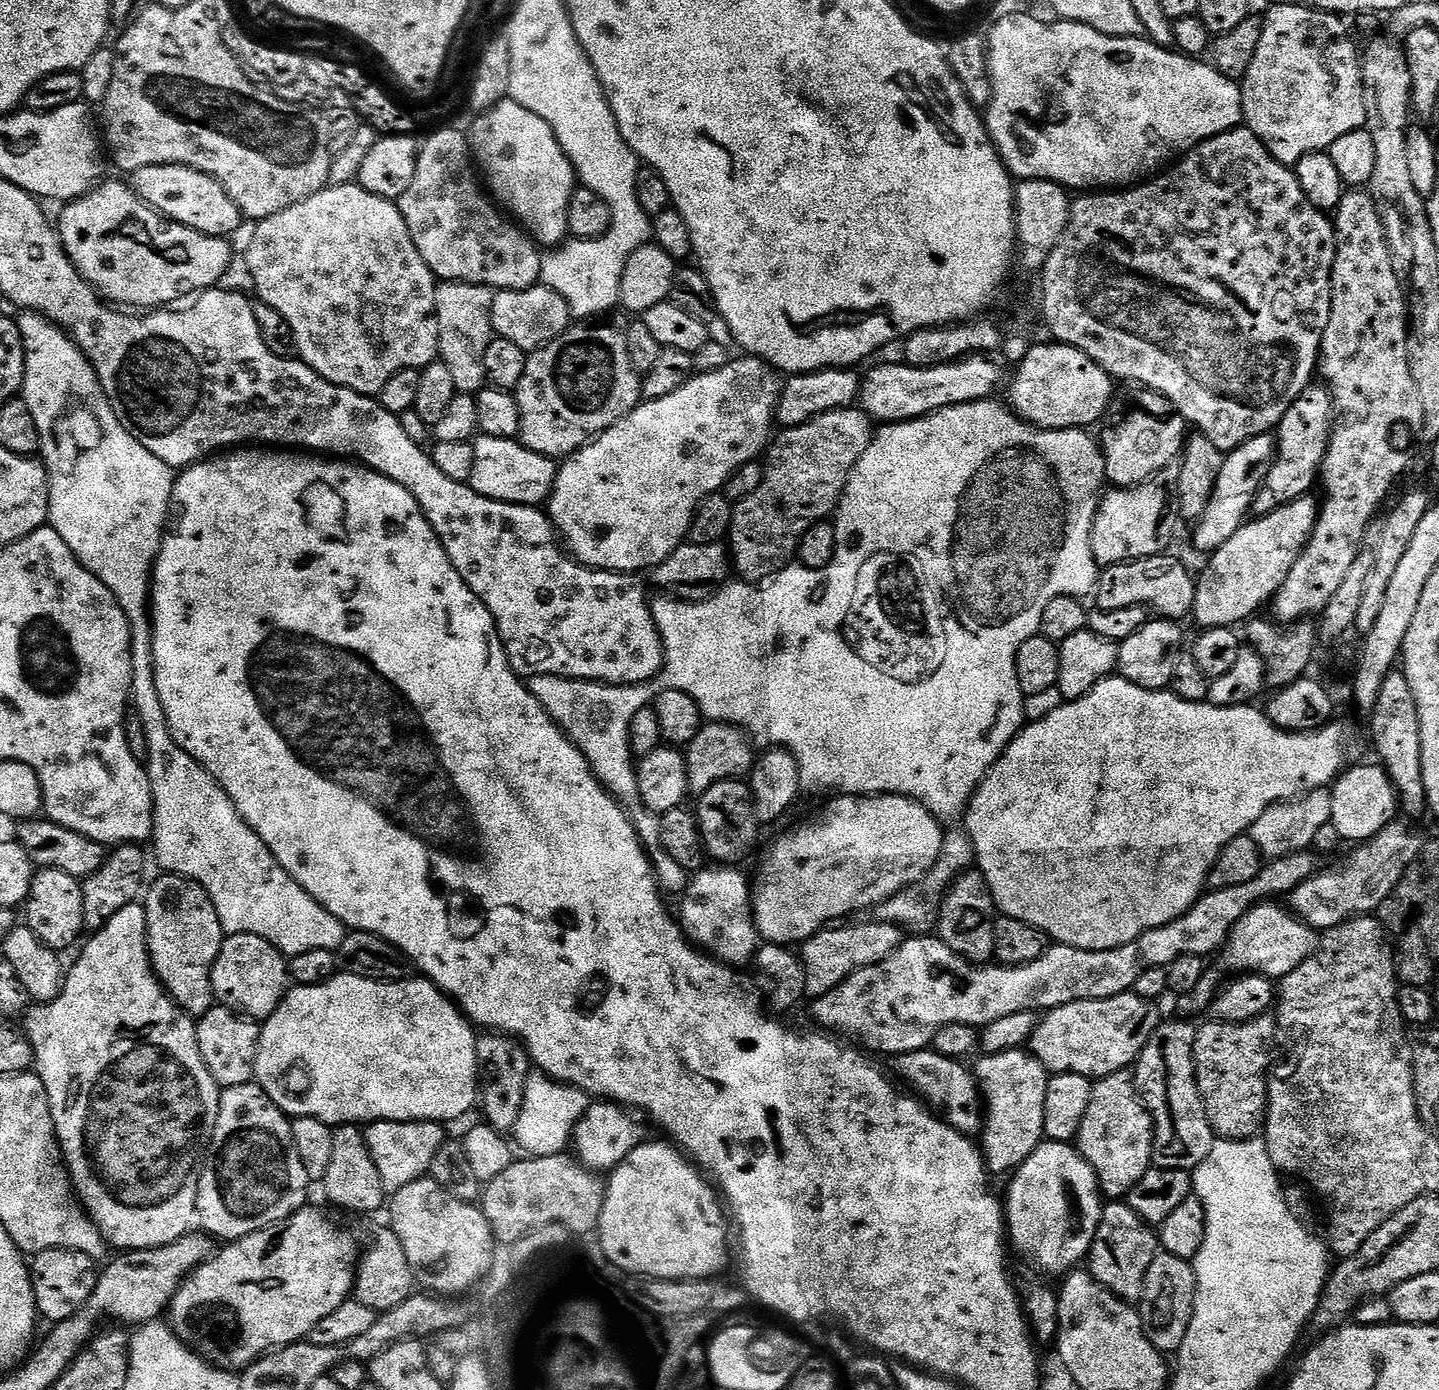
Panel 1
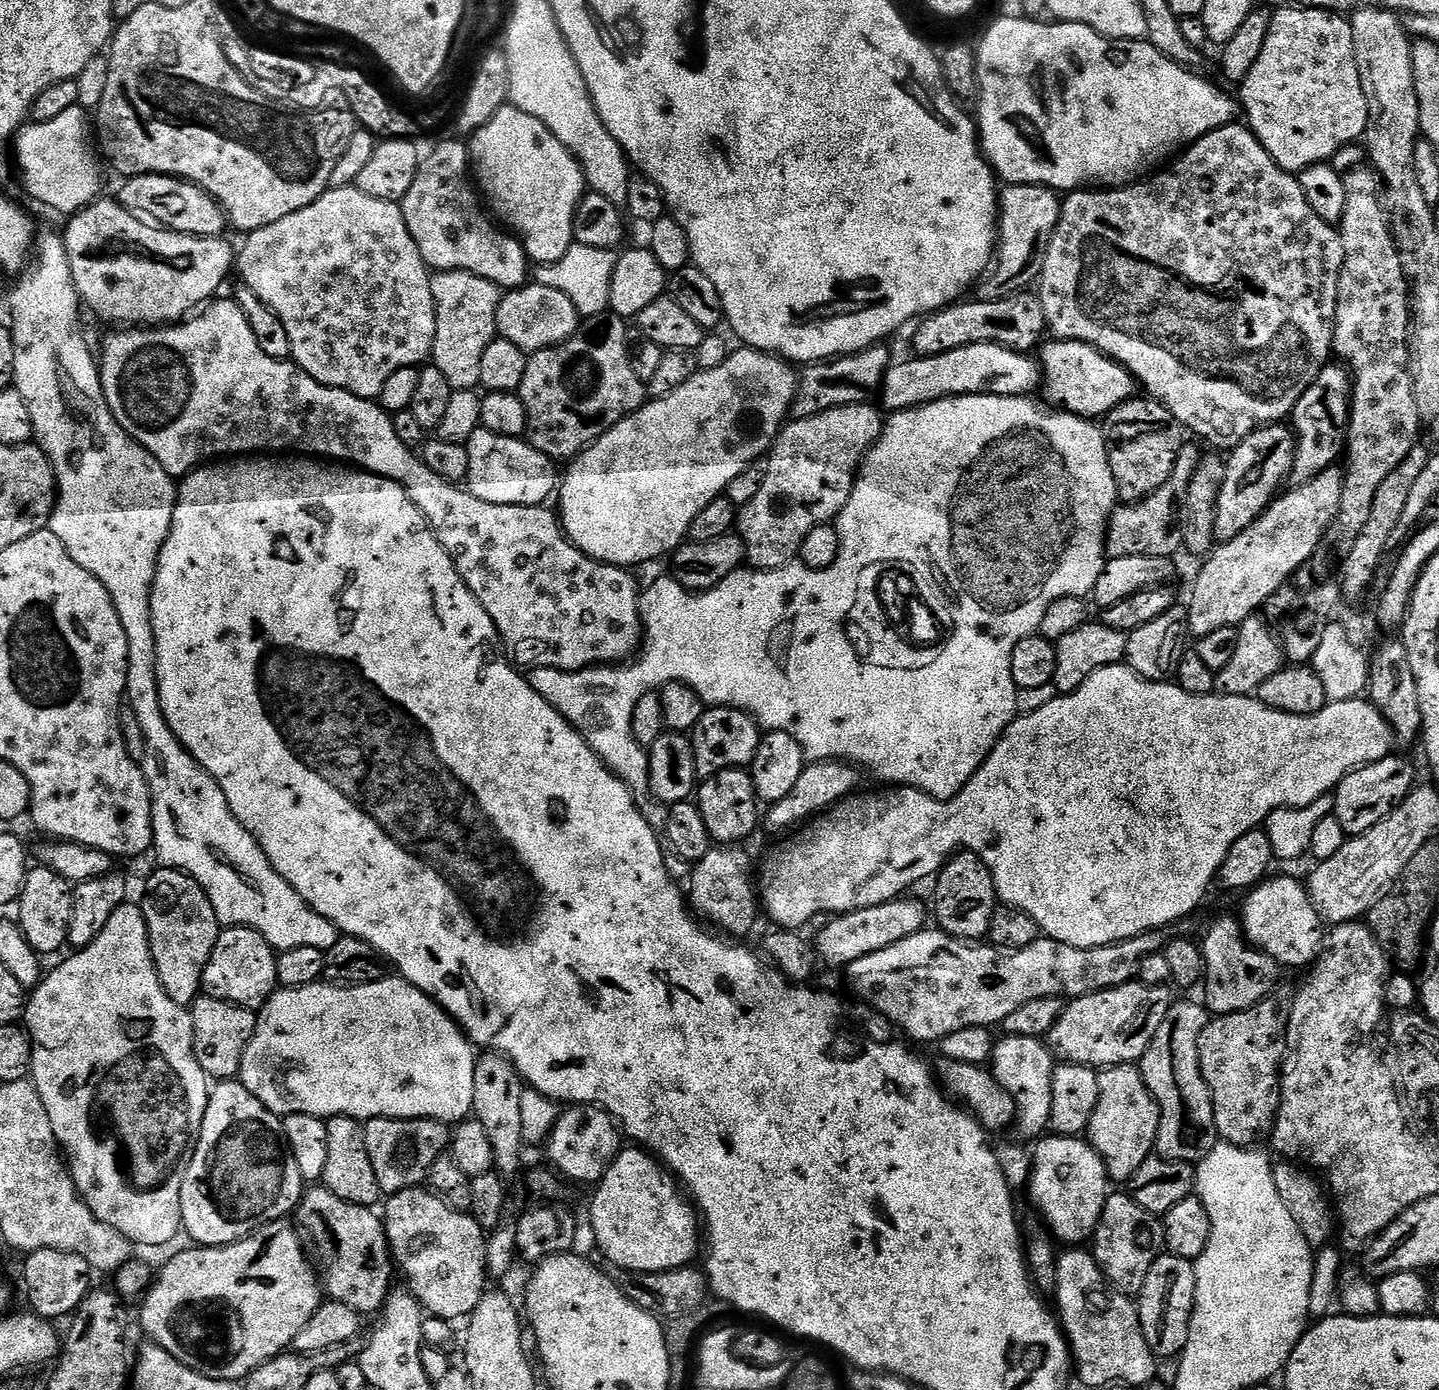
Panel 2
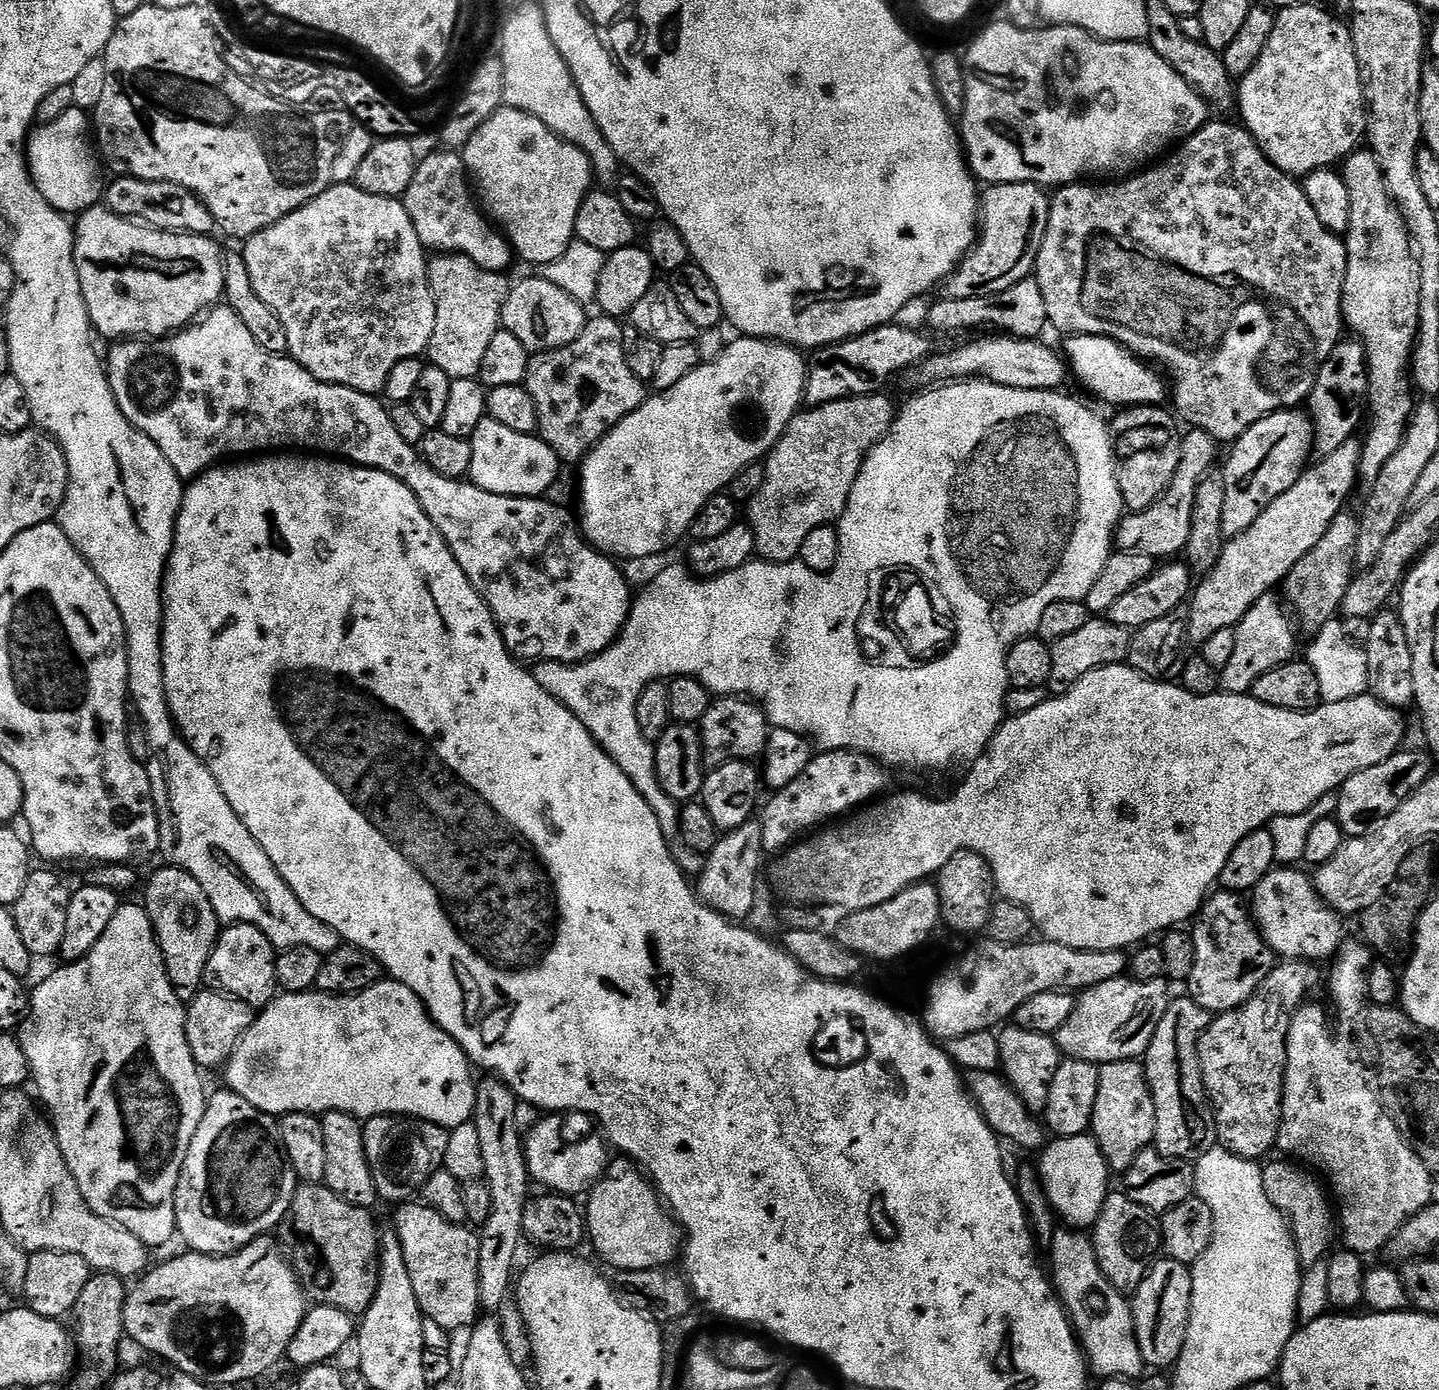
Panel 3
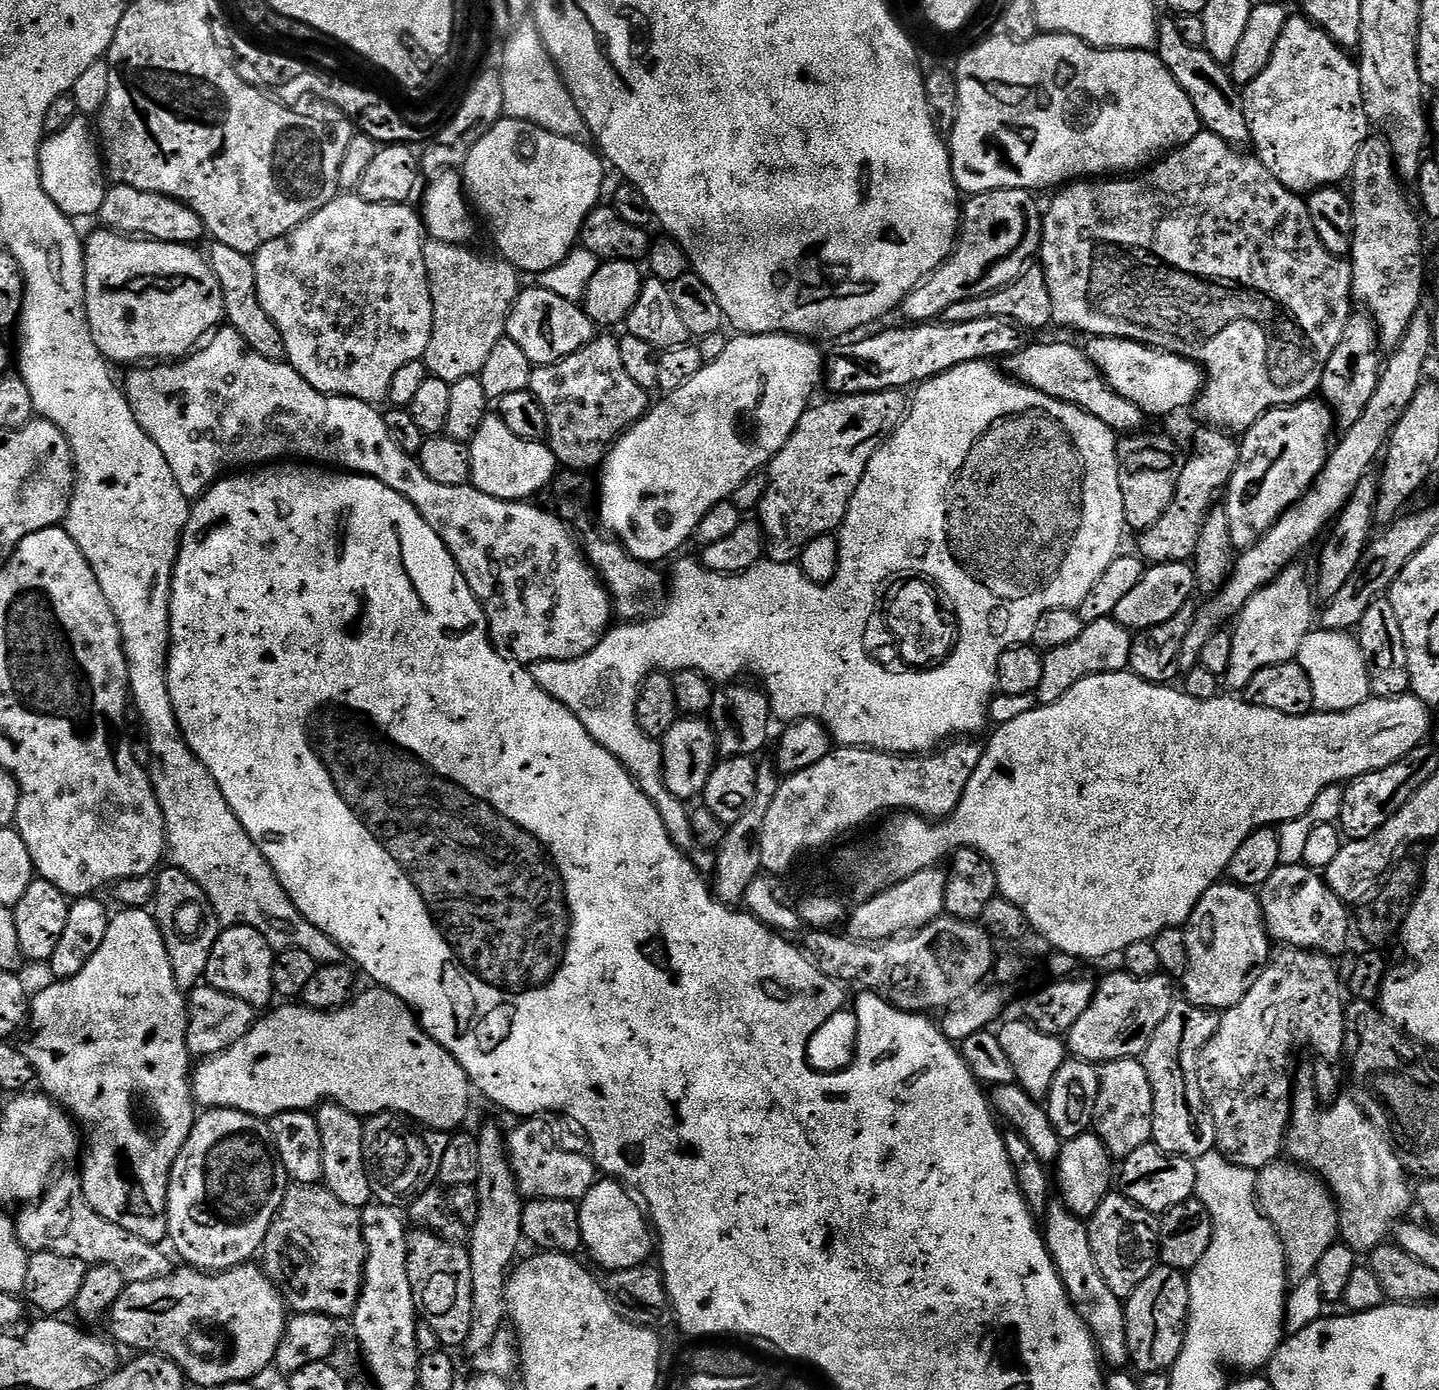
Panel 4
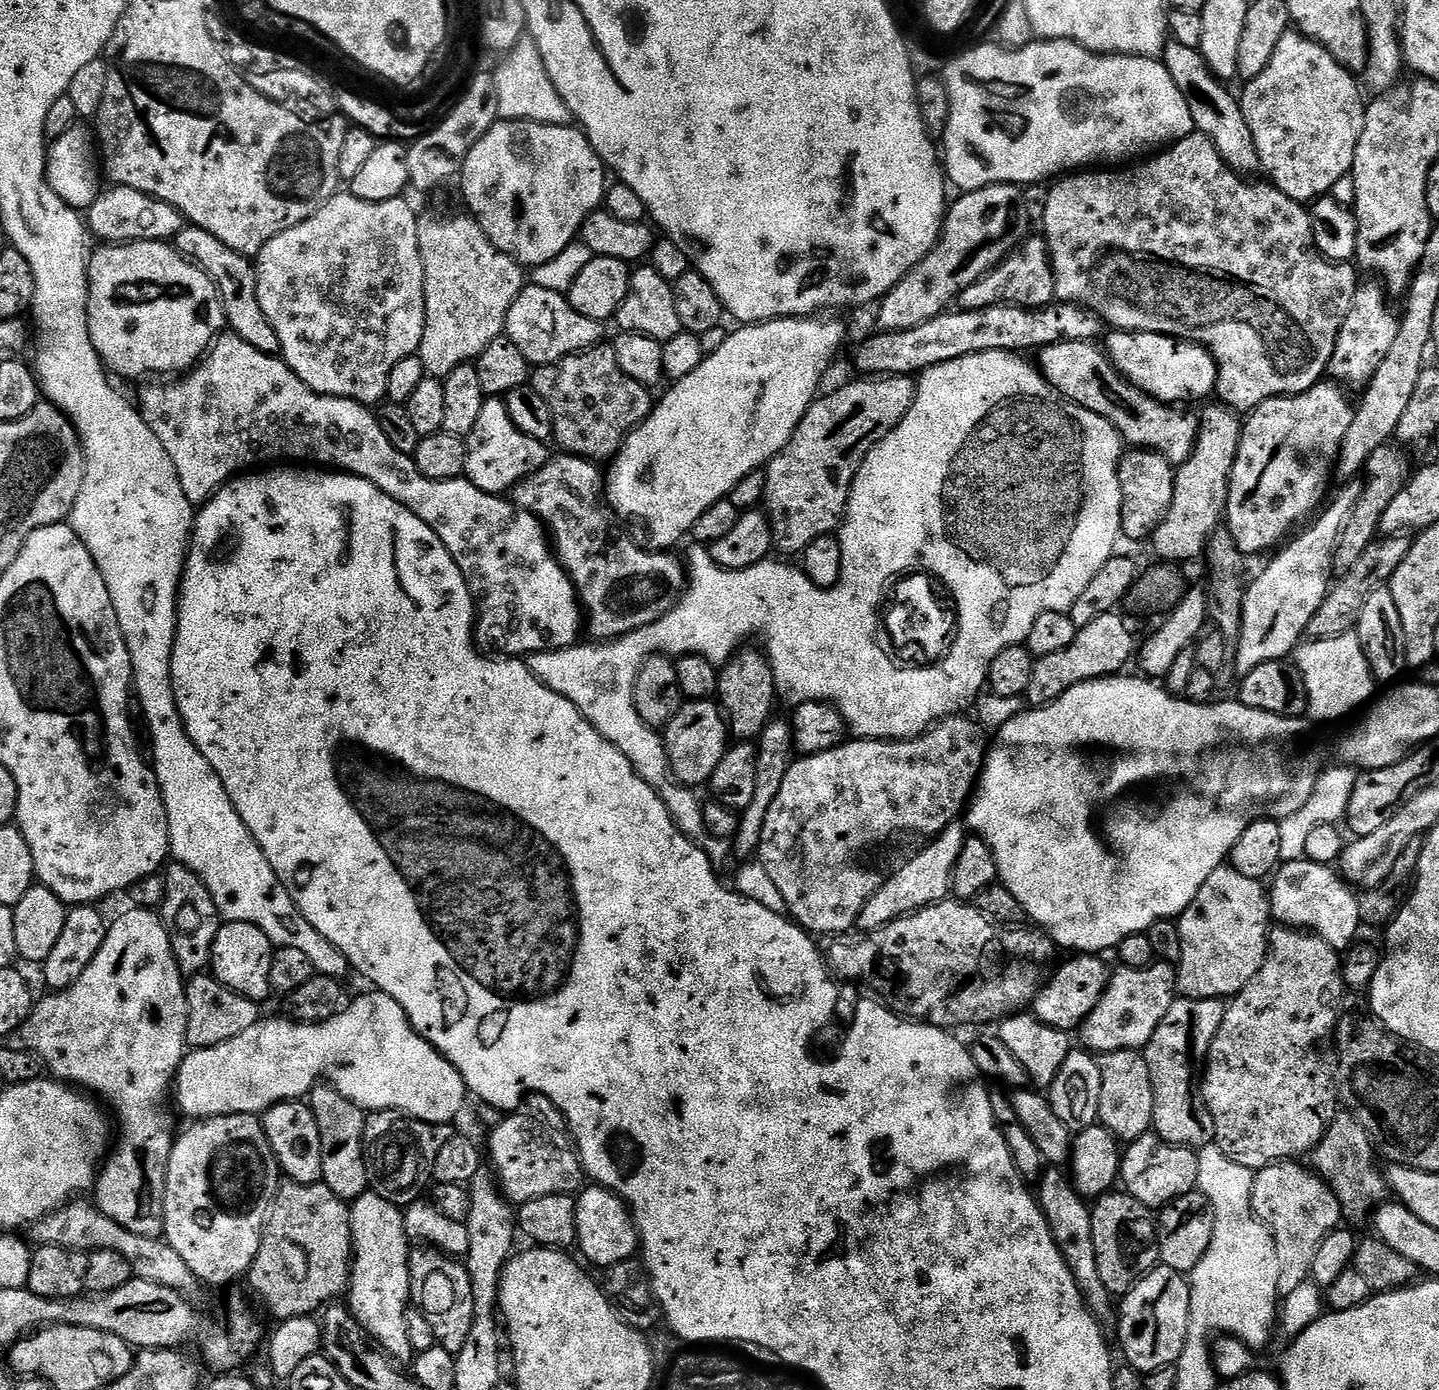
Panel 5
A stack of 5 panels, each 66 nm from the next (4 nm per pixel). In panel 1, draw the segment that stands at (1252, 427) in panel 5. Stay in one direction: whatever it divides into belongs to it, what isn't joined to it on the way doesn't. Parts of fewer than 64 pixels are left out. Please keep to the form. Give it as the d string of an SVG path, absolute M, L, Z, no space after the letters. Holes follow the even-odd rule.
M1265 434L1250 438L1233 452L1227 453L1222 466L1222 474L1218 474L1218 482L1212 491L1212 497L1203 515L1195 523L1192 532L1192 544L1203 554L1211 554L1221 548L1249 519L1252 511L1252 502L1264 478L1268 473L1268 466L1276 454L1275 435Z

